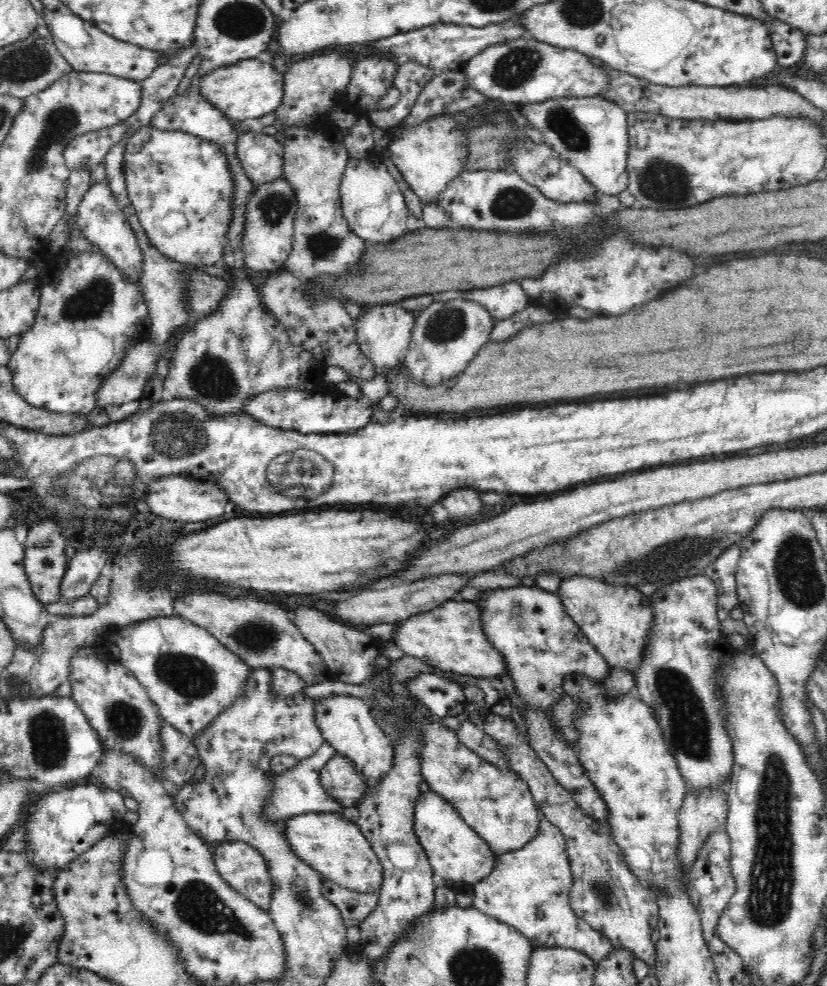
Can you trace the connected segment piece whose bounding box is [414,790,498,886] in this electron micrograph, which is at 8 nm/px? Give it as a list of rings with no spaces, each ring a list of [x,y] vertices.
[[[428,790],[420,793],[415,806],[414,828],[433,868],[436,886],[450,880],[474,884],[492,872],[498,856],[464,822],[452,803],[444,800],[437,792]]]

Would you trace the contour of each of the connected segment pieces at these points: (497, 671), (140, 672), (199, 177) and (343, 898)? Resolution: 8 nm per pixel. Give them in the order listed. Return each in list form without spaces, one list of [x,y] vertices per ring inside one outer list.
[[[447,600],[428,612],[420,612],[400,622],[390,642],[398,644],[406,657],[420,658],[430,667],[473,676],[494,678],[507,673],[505,658],[486,638],[480,622],[480,607],[476,602]]]
[[[178,614],[142,620],[124,628],[110,626],[107,637],[112,637],[120,649],[117,660],[147,690],[161,718],[190,741],[244,695],[247,680],[254,670],[208,630]]]
[[[151,124],[129,137],[124,148],[123,169],[128,198],[152,247],[182,264],[214,266],[223,260],[226,236],[234,216],[234,179],[224,151],[216,143],[188,132],[158,129]]]
[[[322,879],[322,894],[341,912],[344,924],[347,927],[359,926],[368,918],[379,901],[376,891],[364,893],[356,892],[336,884],[333,880]]]

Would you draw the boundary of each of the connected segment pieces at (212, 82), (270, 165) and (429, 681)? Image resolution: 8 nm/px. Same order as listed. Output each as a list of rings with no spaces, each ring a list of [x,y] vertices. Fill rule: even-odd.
[[[244,59],[202,75],[198,81],[198,88],[200,94],[212,104],[212,107],[216,107],[229,119],[235,118],[241,121],[275,113],[284,102],[284,83],[284,74],[274,70],[268,62]]]
[[[252,130],[238,138],[237,159],[254,188],[283,178],[283,154],[283,145],[274,136]]]
[[[436,672],[422,673],[403,684],[436,718],[458,716],[464,712],[466,696],[459,684],[443,679]]]

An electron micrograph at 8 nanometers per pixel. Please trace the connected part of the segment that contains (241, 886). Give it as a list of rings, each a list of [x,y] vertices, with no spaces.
[[[222,841],[212,846],[212,855],[214,855],[214,863],[222,879],[256,906],[269,912],[270,900],[272,900],[272,892],[276,888],[276,883],[270,879],[266,859],[260,854],[260,851],[242,841]]]

